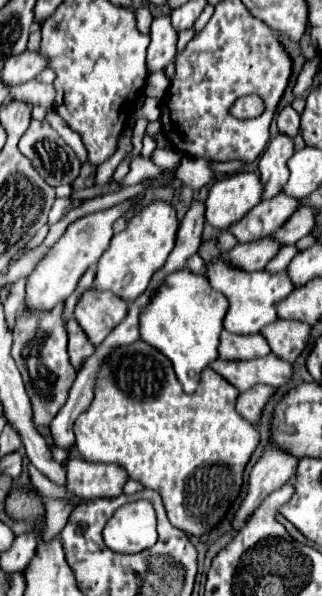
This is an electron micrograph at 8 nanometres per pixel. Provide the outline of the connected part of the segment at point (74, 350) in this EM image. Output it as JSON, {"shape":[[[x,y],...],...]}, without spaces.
{"shape":[[[75,320],[67,322],[67,330],[69,330],[69,358],[75,370],[79,370],[81,364],[95,352],[95,346],[89,342],[87,334],[83,332],[83,328],[79,328]]]}

